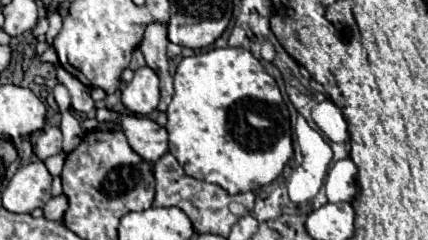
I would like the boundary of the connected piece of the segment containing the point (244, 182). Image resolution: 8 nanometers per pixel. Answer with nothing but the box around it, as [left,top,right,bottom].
[166,48,294,194]

